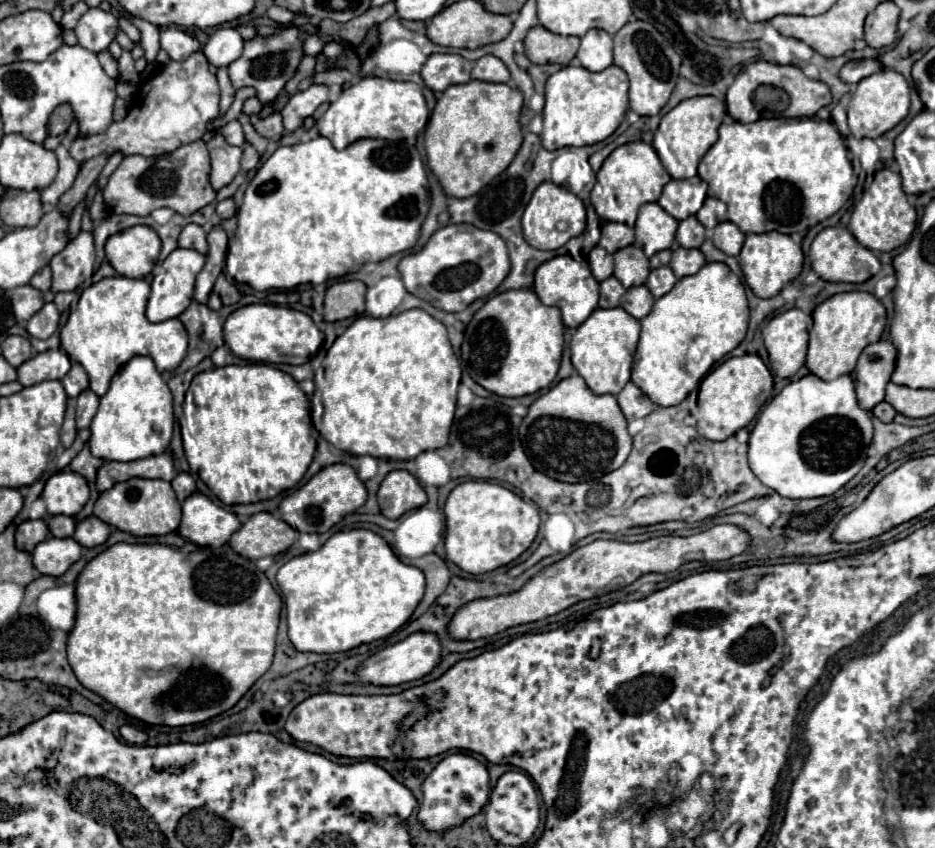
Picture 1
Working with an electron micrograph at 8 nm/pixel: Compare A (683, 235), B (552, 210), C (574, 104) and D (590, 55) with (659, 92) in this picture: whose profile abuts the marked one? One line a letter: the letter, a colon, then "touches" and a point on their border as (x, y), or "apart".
A: apart
B: apart
C: touches (628, 82)
D: touches (612, 49)

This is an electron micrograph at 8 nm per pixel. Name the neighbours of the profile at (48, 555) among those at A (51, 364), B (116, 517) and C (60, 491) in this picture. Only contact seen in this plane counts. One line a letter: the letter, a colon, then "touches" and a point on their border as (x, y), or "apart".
A: apart
B: apart
C: apart

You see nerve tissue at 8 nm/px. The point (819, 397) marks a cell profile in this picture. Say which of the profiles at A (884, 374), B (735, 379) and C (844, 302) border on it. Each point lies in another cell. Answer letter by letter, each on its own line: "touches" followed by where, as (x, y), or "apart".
A: touches (856, 396)
B: touches (762, 407)
C: touches (831, 380)

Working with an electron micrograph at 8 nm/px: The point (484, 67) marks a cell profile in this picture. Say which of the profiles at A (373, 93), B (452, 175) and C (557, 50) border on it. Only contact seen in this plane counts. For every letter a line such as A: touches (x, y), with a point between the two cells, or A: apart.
A: apart
B: touches (491, 82)
C: apart

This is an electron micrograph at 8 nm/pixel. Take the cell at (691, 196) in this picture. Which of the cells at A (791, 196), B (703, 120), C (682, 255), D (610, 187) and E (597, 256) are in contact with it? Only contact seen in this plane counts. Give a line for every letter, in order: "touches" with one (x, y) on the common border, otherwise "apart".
A: touches (705, 181)
B: touches (684, 178)
C: apart
D: touches (663, 188)
E: apart

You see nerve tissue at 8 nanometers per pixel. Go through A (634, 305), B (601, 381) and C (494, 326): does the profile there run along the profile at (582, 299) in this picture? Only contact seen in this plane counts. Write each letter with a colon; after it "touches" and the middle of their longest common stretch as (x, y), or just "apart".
A: apart
B: touches (587, 318)
C: touches (550, 305)

